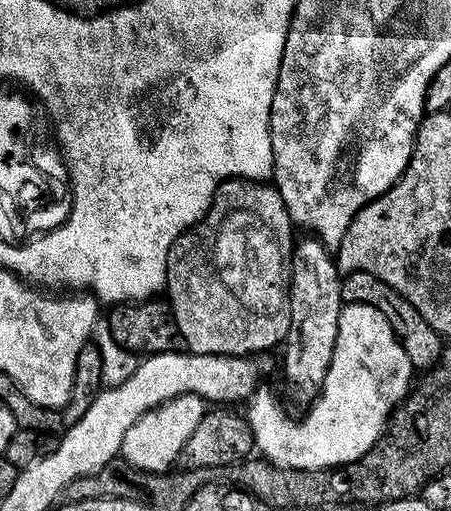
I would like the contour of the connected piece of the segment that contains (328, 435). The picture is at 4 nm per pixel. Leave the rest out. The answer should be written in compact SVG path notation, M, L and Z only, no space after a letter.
M366 303L345 304L340 310L338 339L332 362L326 371L320 396L311 402L309 409L312 410L301 421L295 421L294 418L288 417L287 411L276 402L276 397L270 390L260 387L247 398L246 420L252 431L255 448L258 453L260 449L259 456L263 460L270 461L273 465L281 465L284 469L334 469L345 459L357 461L359 457L366 455L366 451L370 451L370 447L374 447L393 409L407 397L413 384L412 364L410 359L406 359L406 351L402 351L402 343L390 327L386 315L382 315L378 307Z

